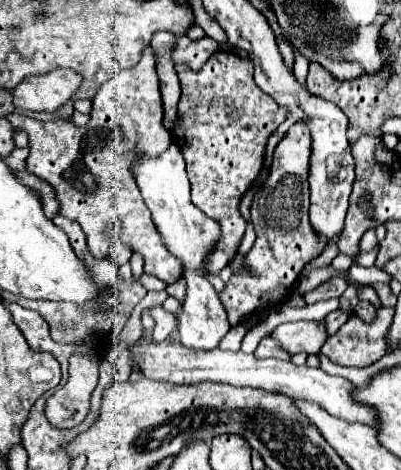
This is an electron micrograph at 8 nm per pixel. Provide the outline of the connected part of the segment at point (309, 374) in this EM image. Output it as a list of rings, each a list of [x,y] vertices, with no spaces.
[[[139,337],[133,345],[129,345],[129,353],[131,353],[133,369],[137,367],[147,379],[153,379],[153,381],[167,381],[173,385],[193,385],[193,383],[213,381],[213,383],[229,383],[235,387],[257,387],[265,391],[281,391],[289,397],[313,401],[323,409],[327,409],[333,417],[339,417],[345,421],[359,421],[371,427],[377,425],[373,417],[373,409],[349,397],[353,383],[349,383],[343,377],[327,375],[323,369],[297,367],[291,361],[281,361],[281,359],[257,359],[255,355],[245,355],[243,351],[189,349],[181,345],[177,339],[155,341],[151,337],[149,339]]]

